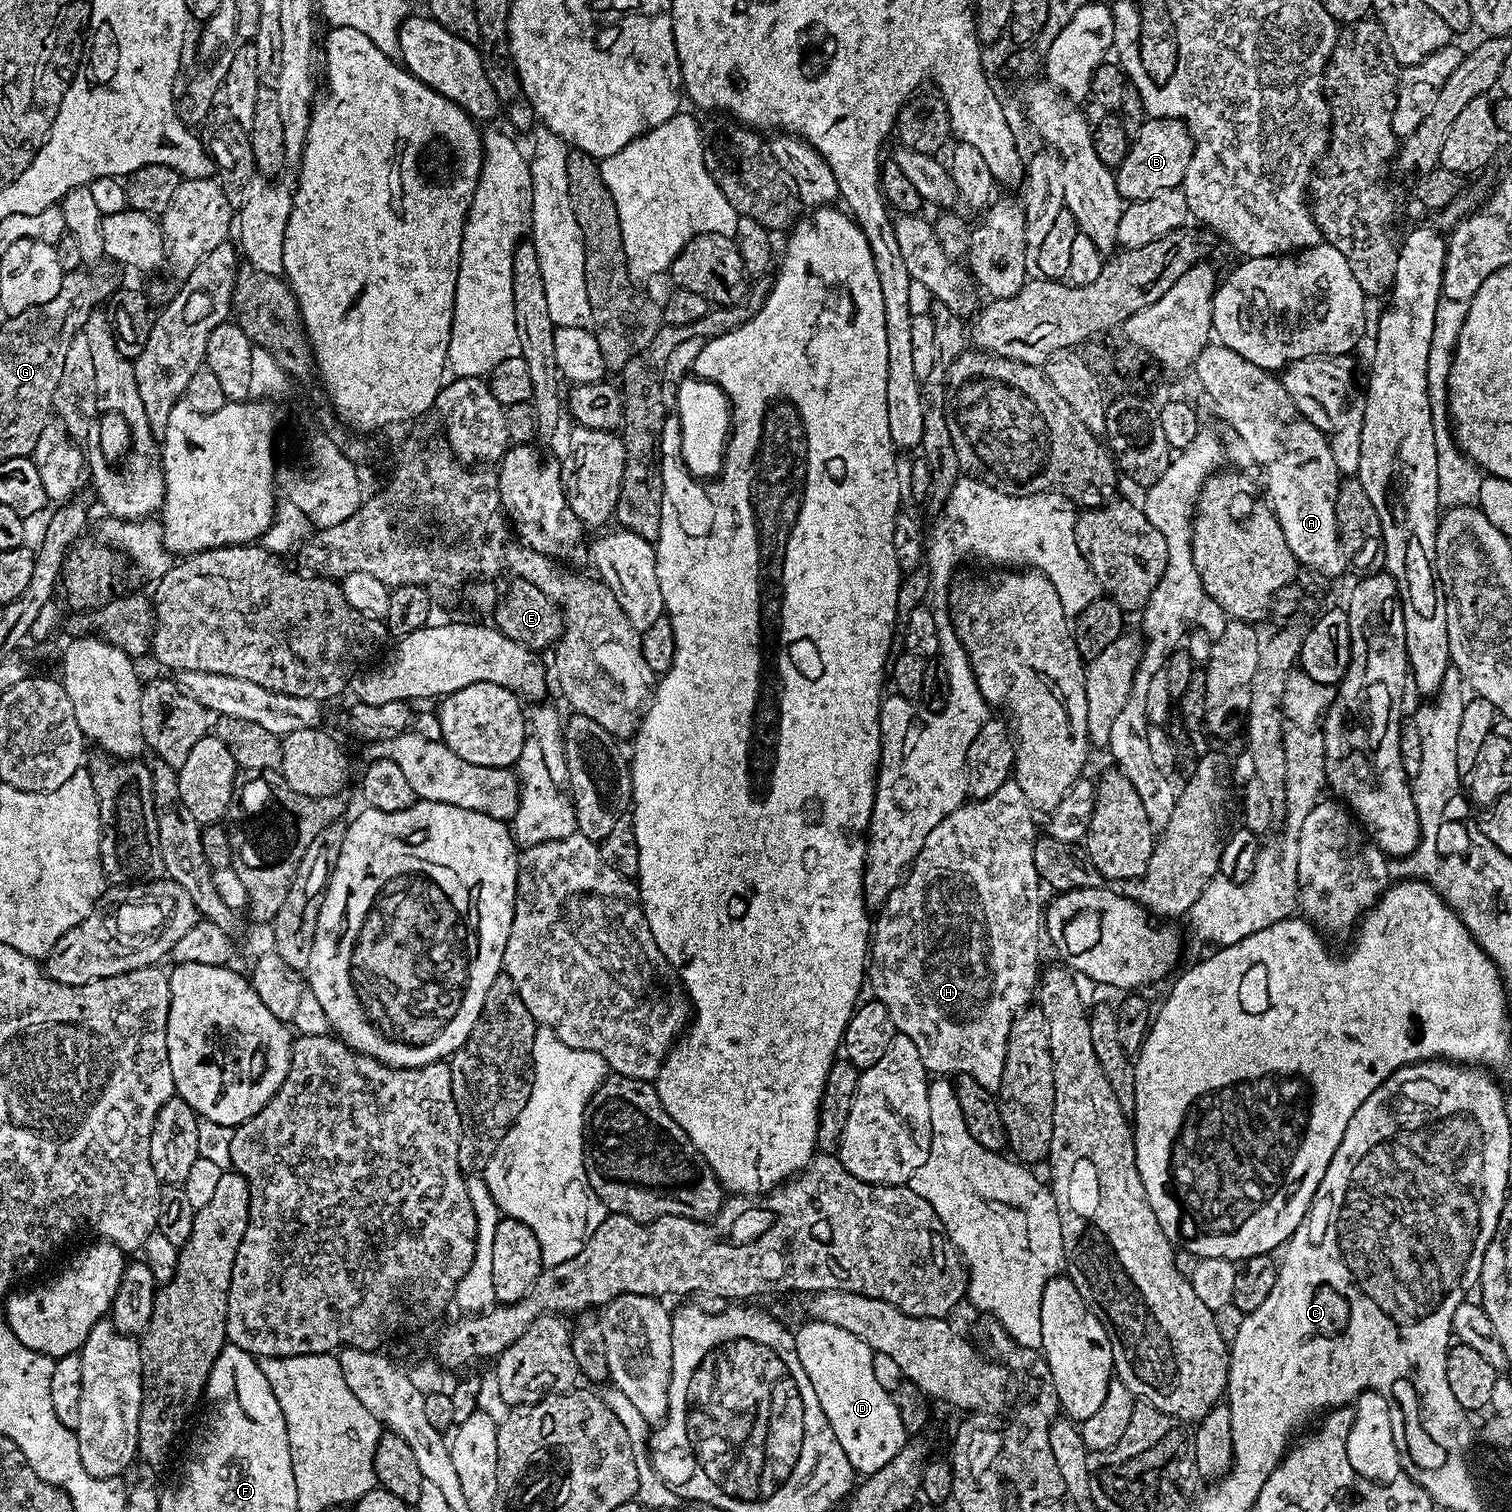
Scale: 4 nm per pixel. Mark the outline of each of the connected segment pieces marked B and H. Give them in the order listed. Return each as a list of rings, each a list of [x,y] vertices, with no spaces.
[[[1150,118],[1140,128],[1140,133],[1131,141],[1126,158],[1115,169],[1116,185],[1125,201],[1154,198],[1162,190],[1180,188],[1184,182],[1186,166],[1194,163],[1192,136],[1182,120]]]
[[[1010,778],[1002,786],[998,786],[998,790],[994,790],[994,794],[990,794],[990,798],[985,800],[972,800],[961,804],[958,810],[954,810],[946,818],[942,818],[942,822],[938,822],[938,826],[934,826],[934,830],[930,830],[930,834],[926,834],[926,842],[922,846],[922,850],[918,850],[916,857],[912,859],[912,865],[908,869],[905,877],[901,880],[900,885],[897,886],[890,898],[886,898],[886,902],[878,910],[877,918],[874,920],[874,927],[870,932],[870,959],[866,964],[866,980],[870,985],[872,984],[871,995],[882,1002],[882,1006],[886,1006],[886,1010],[890,1010],[890,1018],[894,1022],[897,1033],[906,1038],[910,1038],[910,1042],[914,1042],[914,1046],[918,1046],[918,1054],[922,1058],[924,1067],[932,1074],[970,1074],[974,1078],[974,1082],[978,1082],[983,1086],[987,1092],[993,1094],[999,1093],[1000,1083],[1002,1082],[1002,1070],[1006,1066],[1006,1042],[1010,1038],[1010,1026],[1014,1022],[1016,1015],[1021,1012],[1023,1008],[1029,1007],[1031,998],[1038,988],[1038,977],[1042,972],[1042,963],[1040,964],[1040,936],[1042,940],[1042,904],[1040,908],[1040,888],[1042,889],[1042,881],[1038,870],[1034,866],[1034,846],[1038,831],[1036,832],[1036,820],[1034,809],[1030,806],[1030,802],[1026,802],[1026,794],[1022,794],[1022,786],[1018,786],[1015,779]]]

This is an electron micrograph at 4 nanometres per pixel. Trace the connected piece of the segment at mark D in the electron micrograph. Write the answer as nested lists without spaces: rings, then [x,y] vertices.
[[[809,1319],[800,1329],[795,1329],[798,1362],[802,1362],[802,1370],[806,1370],[806,1378],[810,1378],[810,1386],[814,1386],[814,1394],[818,1394],[818,1402],[822,1406],[822,1414],[830,1422],[834,1430],[834,1438],[838,1438],[838,1446],[846,1450],[846,1458],[850,1458],[853,1473],[869,1476],[874,1470],[882,1470],[898,1450],[906,1442],[906,1433],[902,1426],[902,1418],[898,1418],[898,1406],[894,1406],[892,1393],[882,1388],[874,1378],[871,1366],[873,1350],[850,1334],[850,1330],[842,1330],[838,1326],[830,1326],[821,1320]]]

